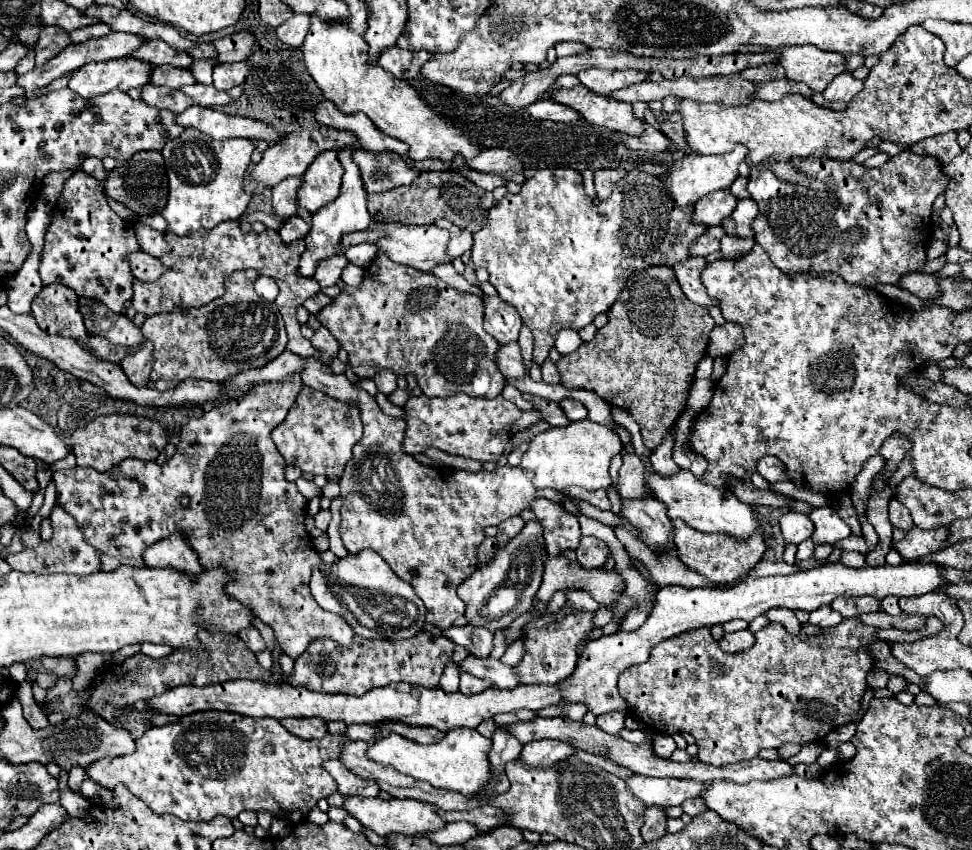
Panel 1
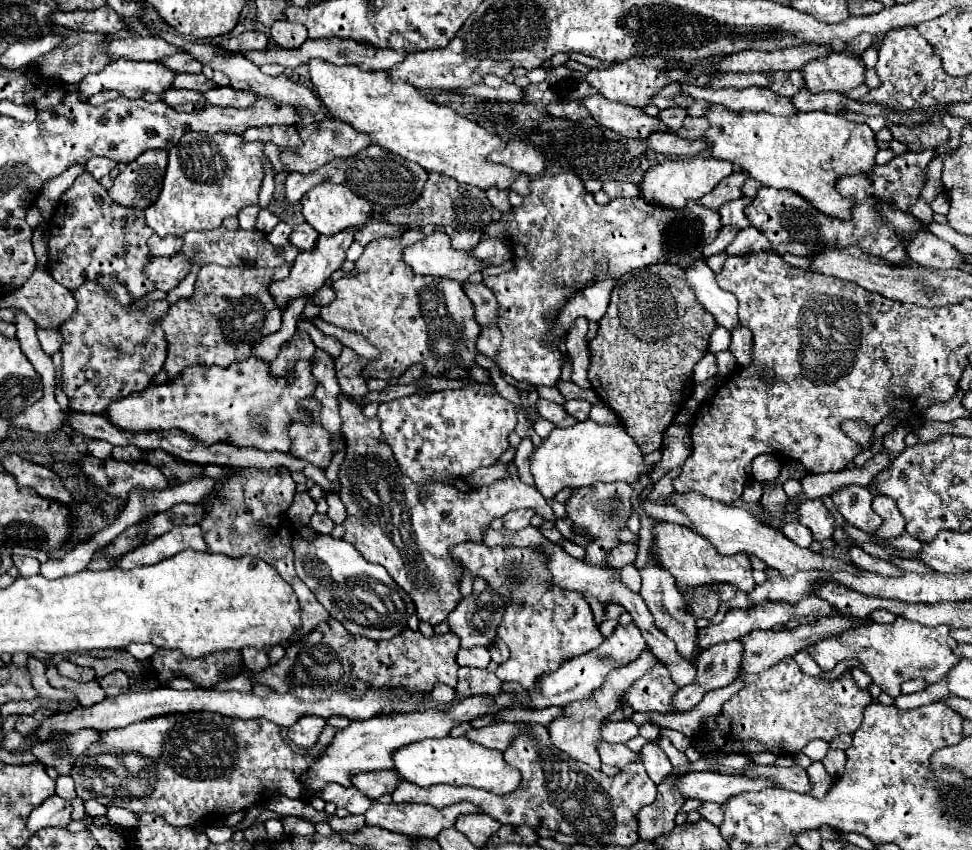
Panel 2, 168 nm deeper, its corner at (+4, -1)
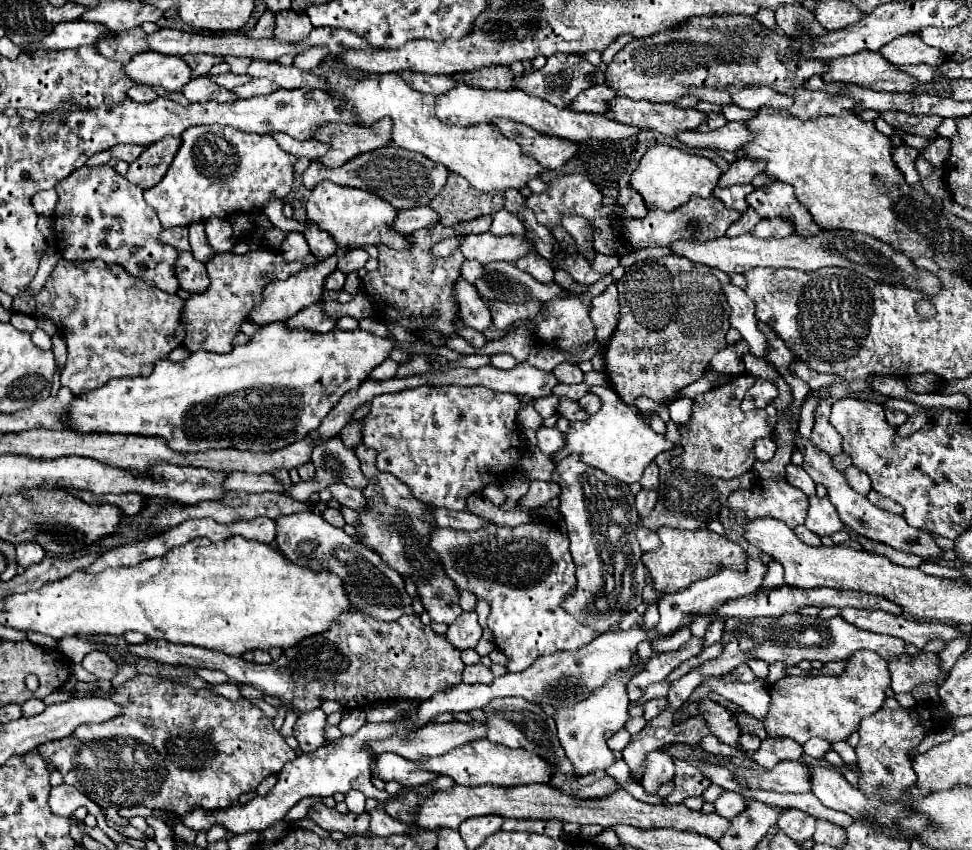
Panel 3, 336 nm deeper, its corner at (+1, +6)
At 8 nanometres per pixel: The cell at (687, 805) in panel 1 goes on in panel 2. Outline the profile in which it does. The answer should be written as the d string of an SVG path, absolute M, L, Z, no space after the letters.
M705 802L705 804L699 808L699 812L701 812L701 816L707 818L711 824L721 826L721 822L723 822L723 808L721 808L721 804Z

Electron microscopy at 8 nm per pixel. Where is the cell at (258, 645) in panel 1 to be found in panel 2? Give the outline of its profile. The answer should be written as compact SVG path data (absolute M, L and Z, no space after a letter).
M243 648L241 660L243 660L243 668L253 670L253 672L259 672L269 666L269 658L267 658L265 650L259 650L259 648Z

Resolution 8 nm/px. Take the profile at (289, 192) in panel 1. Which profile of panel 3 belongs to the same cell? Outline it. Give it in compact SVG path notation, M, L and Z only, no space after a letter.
M390 143L382 149L374 149L374 151L368 151L362 155L356 155L354 159L350 159L348 163L344 163L342 167L336 167L336 169L328 169L328 167L312 161L310 167L302 175L302 185L306 189L312 189L318 181L330 179L338 185L370 191L400 211L400 209L428 205L430 199L434 199L438 195L438 191L442 189L442 185L446 183L446 177L448 177L448 169L444 165L438 165L418 153L404 151L404 149L396 147L394 143Z

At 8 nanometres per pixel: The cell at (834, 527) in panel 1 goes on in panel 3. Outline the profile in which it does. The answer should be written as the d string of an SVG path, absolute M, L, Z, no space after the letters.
M810 497L810 509L804 525L816 533L816 535L832 535L844 527L844 523L838 517L838 511L830 503L828 497Z

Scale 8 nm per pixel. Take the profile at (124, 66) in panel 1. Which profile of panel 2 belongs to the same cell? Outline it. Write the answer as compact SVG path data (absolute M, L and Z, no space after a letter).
M119 58L105 70L87 74L81 80L79 90L83 102L101 90L117 90L127 98L141 98L147 92L163 94L167 88L171 88L173 80L175 74L161 62L135 62Z

